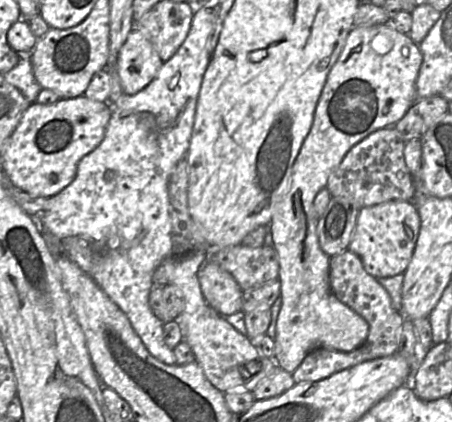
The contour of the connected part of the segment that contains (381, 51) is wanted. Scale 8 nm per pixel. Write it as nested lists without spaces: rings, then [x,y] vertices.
[[[377,24],[371,26],[354,26],[349,32],[345,45],[336,61],[336,63],[331,68],[328,73],[325,85],[319,97],[315,112],[313,123],[311,129],[304,140],[301,149],[297,155],[297,158],[294,162],[291,179],[289,187],[276,205],[274,213],[272,215],[271,221],[269,223],[269,229],[272,237],[272,246],[274,247],[278,262],[279,262],[279,273],[278,279],[280,281],[280,297],[281,297],[281,307],[278,313],[277,322],[276,322],[276,334],[274,337],[274,361],[277,364],[277,367],[283,369],[288,373],[293,373],[301,364],[305,356],[313,349],[317,348],[326,348],[338,351],[349,352],[359,346],[361,346],[368,335],[369,325],[367,321],[361,317],[359,314],[354,312],[350,307],[342,303],[332,292],[329,283],[329,262],[330,257],[325,254],[319,246],[318,236],[317,236],[317,222],[318,215],[314,210],[313,201],[318,194],[318,192],[324,188],[328,182],[330,174],[338,167],[338,165],[343,160],[347,152],[358,142],[363,140],[365,137],[371,133],[386,127],[391,127],[396,124],[408,111],[408,109],[416,101],[416,79],[419,73],[419,69],[422,63],[422,53],[420,51],[419,45],[415,43],[409,36],[409,34],[401,33],[387,24]]]

